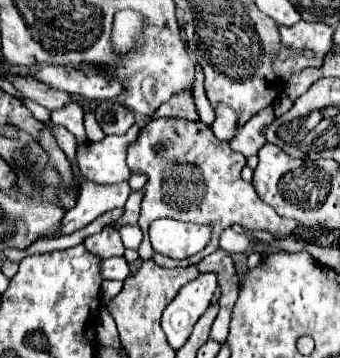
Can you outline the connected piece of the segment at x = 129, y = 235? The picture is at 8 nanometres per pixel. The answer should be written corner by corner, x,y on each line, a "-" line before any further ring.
124,225
124,227
120,227
118,233
122,235
122,241
128,249
138,249
138,245
142,241
142,231
138,225

